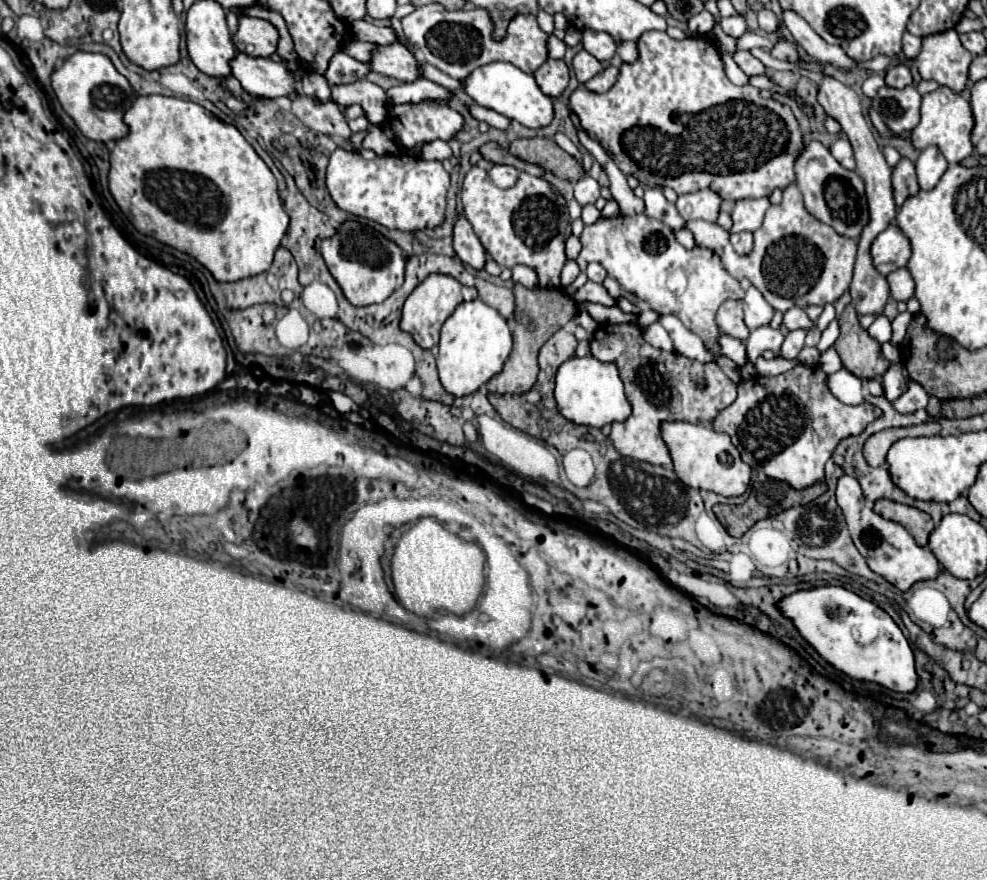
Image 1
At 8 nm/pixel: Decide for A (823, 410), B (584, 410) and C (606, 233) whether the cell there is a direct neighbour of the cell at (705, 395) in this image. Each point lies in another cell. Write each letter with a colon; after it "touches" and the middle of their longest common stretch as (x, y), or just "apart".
A: touches (727, 406)
B: touches (621, 381)
C: touches (726, 374)

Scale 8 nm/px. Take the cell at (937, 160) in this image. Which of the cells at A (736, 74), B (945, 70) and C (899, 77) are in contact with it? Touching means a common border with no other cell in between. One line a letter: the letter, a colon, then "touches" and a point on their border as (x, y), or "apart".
A: apart
B: apart
C: apart

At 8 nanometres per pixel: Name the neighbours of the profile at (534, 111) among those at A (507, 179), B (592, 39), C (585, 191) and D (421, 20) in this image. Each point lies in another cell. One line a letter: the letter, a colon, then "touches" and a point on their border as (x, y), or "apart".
A: apart
B: apart
C: apart
D: touches (500, 61)

